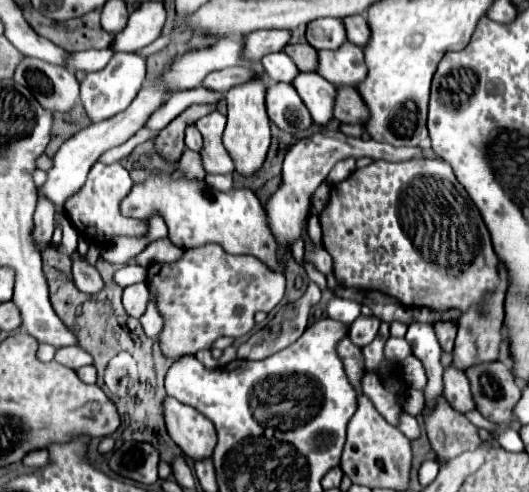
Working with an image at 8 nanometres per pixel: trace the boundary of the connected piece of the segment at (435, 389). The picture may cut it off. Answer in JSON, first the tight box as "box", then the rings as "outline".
{"box":[407,322,443,412],"outline":[[[413,322],[407,330],[407,342],[413,346],[413,354],[423,362],[427,370],[427,388],[425,388],[425,410],[431,412],[443,396],[443,366],[439,362],[441,358],[441,346],[435,338],[433,324],[421,324]]]}

